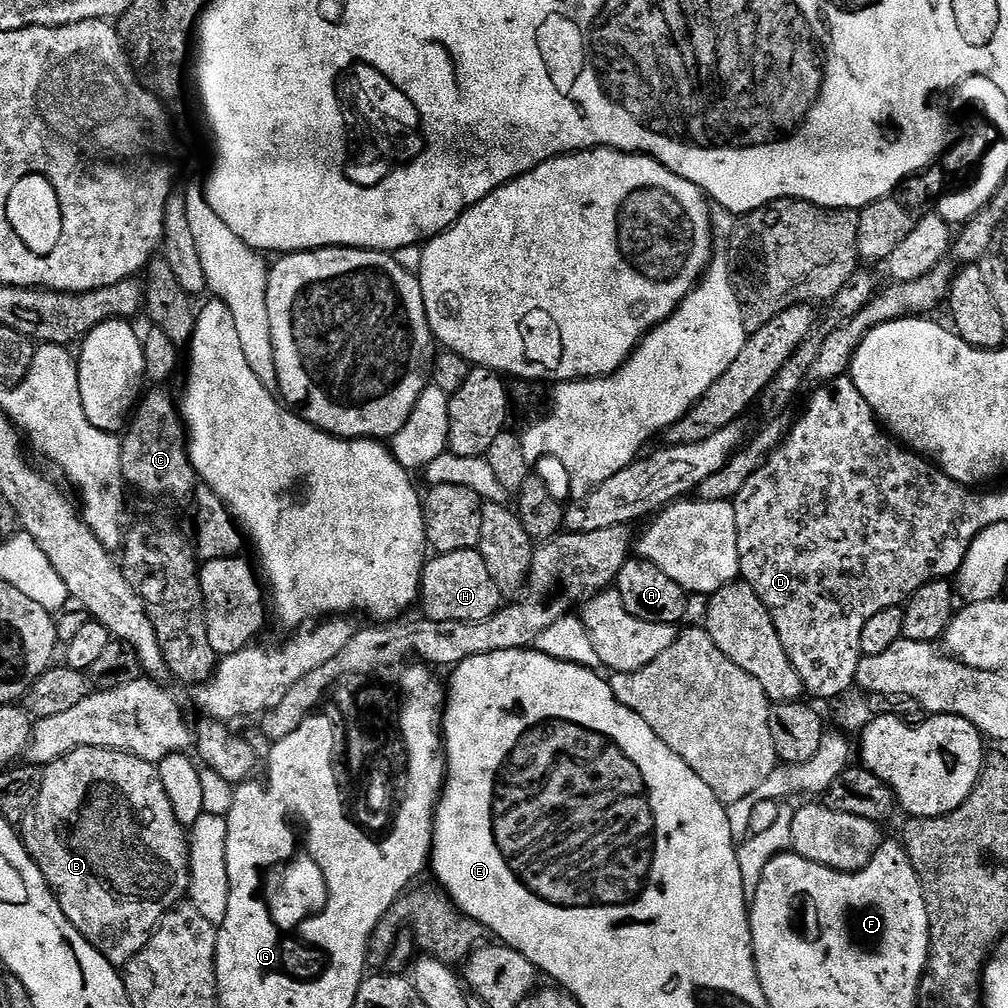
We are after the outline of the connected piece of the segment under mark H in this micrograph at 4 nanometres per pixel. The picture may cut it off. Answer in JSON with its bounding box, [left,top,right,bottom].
[419,550,502,622]

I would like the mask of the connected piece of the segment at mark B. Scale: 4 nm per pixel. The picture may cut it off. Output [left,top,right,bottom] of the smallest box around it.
[22,748,191,966]

